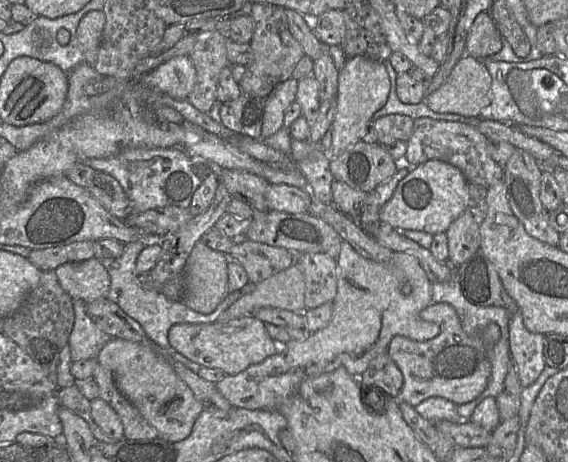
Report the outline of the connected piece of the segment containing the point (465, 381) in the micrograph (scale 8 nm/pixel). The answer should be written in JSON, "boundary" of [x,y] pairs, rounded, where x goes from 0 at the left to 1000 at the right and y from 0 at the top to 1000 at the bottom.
{"boundary":[[[759,656],[739,675],[739,688],[775,706],[775,721],[752,738],[731,738],[697,725],[681,762],[710,812],[702,868],[727,881],[755,859],[780,859],[808,877],[842,859],[857,838],[864,812],[864,781],[857,749],[875,742],[882,727],[877,701],[863,699],[843,725],[822,723],[798,662],[789,656]]]}

